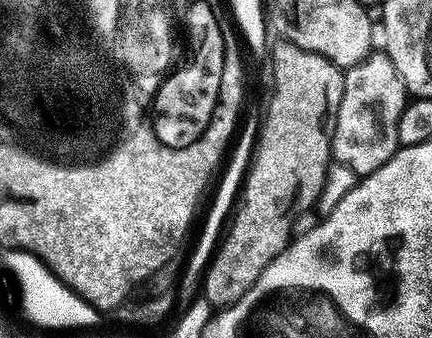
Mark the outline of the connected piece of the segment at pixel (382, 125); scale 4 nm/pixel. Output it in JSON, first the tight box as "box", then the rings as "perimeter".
{"box":[331,51,409,178],"perimeter":[[[375,51],[361,63],[346,70],[343,75],[341,103],[335,116],[335,130],[331,132],[331,156],[345,167],[354,171],[356,178],[368,177],[377,167],[381,167],[399,148],[397,139],[397,123],[401,119],[401,111],[405,111],[409,100],[407,84],[401,79],[397,67],[387,58],[386,52]]]}

